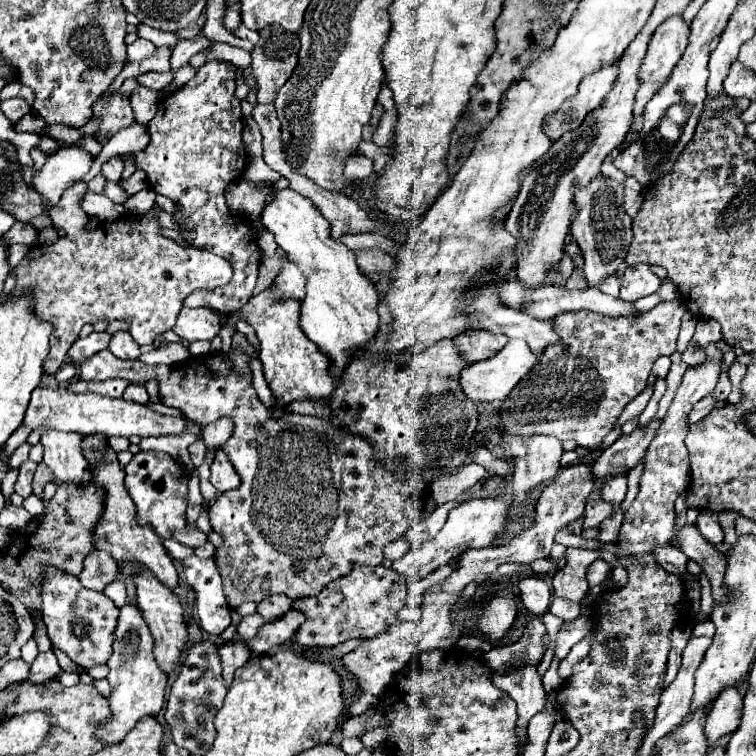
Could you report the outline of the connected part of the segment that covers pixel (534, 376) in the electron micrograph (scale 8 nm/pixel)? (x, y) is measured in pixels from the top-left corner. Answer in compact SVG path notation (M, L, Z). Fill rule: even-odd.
M668 300L656 306L654 310L642 314L640 318L608 318L596 312L578 310L564 312L554 318L554 330L560 336L558 344L552 344L544 350L538 364L520 380L522 388L516 386L504 402L498 428L516 436L548 434L558 440L576 440L584 448L600 448L604 436L612 430L614 422L622 414L624 406L636 398L648 382L652 364L660 356L670 356L676 350L676 340L680 332L680 318L684 316L686 306L680 300Z

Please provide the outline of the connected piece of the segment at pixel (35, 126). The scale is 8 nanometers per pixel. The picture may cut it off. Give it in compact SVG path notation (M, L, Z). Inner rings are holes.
M30 112L18 122L12 123L13 129L16 132L26 132L29 131L30 133L40 134L44 133L43 129L46 126L46 122L44 119L36 114L35 112Z

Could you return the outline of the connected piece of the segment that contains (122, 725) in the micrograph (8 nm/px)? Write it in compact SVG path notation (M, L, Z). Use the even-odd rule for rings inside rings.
M126 604L120 608L120 618L116 626L116 642L112 646L112 656L108 658L108 676L110 682L110 696L108 704L112 710L112 716L96 726L96 740L100 740L104 746L112 746L124 740L124 736L136 726L136 722L144 716L158 716L164 704L164 692L166 682L164 674L160 674L160 668L154 658L154 640L152 634L140 614L140 610L132 604Z

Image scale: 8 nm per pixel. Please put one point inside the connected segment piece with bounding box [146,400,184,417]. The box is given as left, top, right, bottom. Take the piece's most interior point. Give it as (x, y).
(156, 406)

